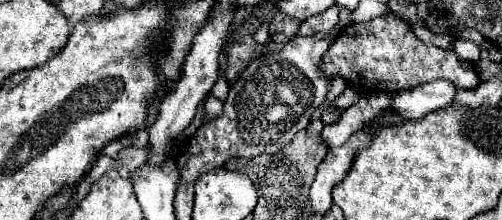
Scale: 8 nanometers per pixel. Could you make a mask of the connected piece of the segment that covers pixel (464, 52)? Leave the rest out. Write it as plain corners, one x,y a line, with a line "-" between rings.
455,39
453,49
455,49
455,53
457,53
461,59
465,59
465,61
473,61
473,63
479,61
479,53
481,53
481,49
479,49
479,45
473,43
473,41

